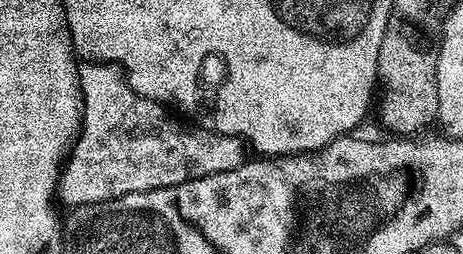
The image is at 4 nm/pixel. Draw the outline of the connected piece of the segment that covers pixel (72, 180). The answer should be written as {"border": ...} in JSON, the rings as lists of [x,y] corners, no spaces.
{"border":[[[82,62],[78,77],[82,87],[82,131],[60,172],[57,195],[61,203],[103,204],[133,192],[167,188],[236,170],[244,163],[244,144],[239,137],[183,122],[163,105],[136,94],[121,68]]]}

